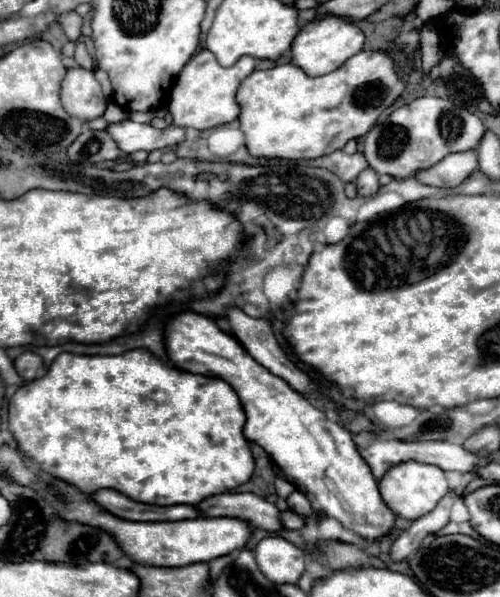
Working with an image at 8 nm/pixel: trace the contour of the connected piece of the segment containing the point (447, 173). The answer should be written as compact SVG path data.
M465 151L457 155L447 155L429 171L421 171L421 175L415 175L415 179L433 187L457 187L473 171L477 171L477 153Z

